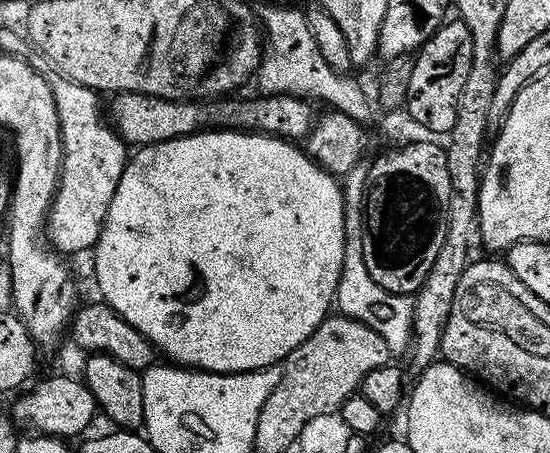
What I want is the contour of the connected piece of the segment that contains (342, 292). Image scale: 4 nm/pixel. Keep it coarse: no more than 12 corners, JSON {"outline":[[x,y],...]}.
{"outline":[[369,167],[342,177],[344,241],[334,305],[386,339],[412,343],[413,298],[370,279],[362,253]]}

